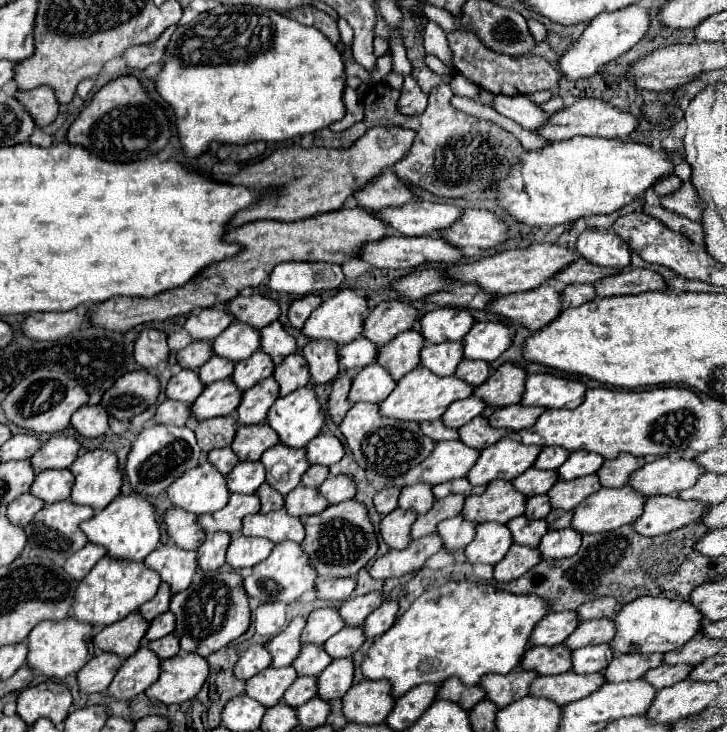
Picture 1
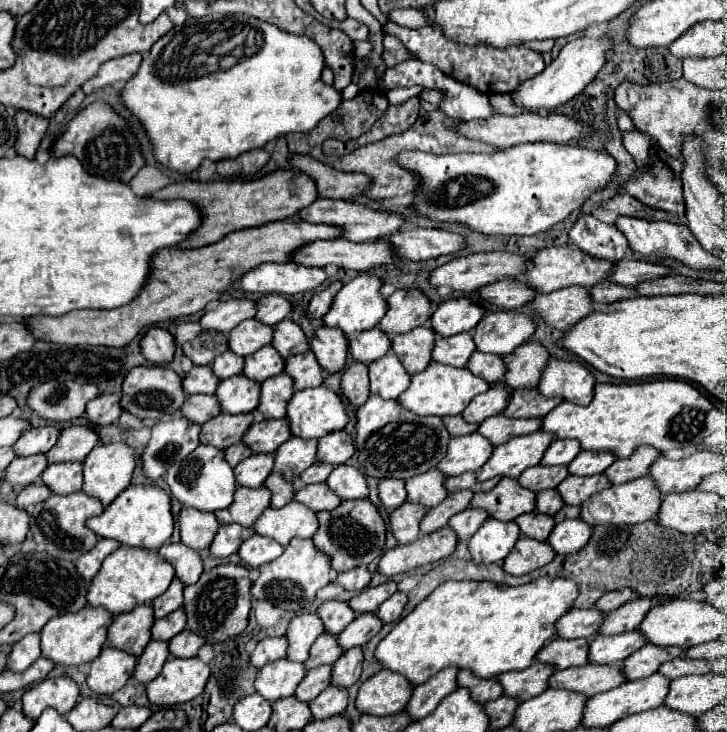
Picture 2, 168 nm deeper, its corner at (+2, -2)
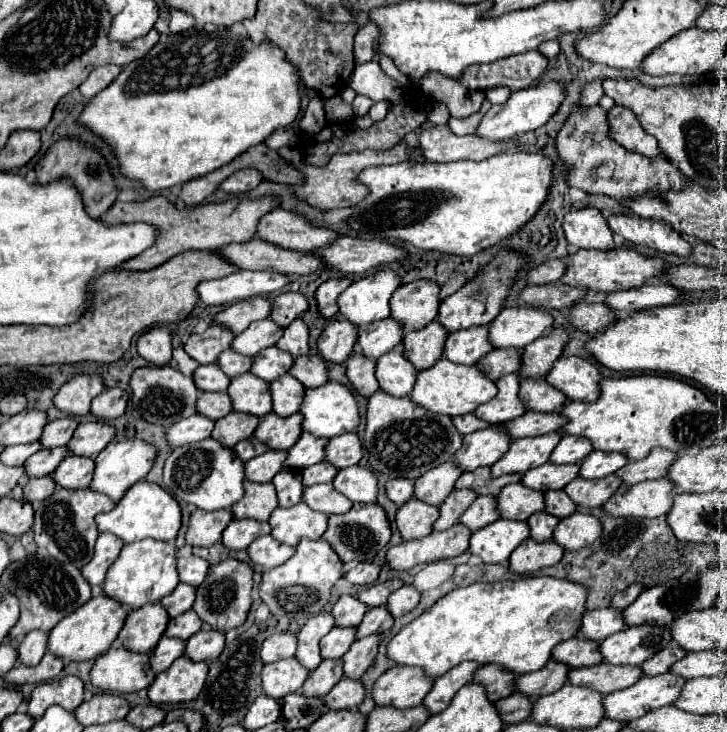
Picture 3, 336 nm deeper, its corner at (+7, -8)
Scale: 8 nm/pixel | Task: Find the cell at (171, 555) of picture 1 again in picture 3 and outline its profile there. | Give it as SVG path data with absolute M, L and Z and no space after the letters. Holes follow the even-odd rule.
M200 556L178 558L178 572L180 572L180 580L182 582L200 586L206 580L208 572L210 572L210 564Z

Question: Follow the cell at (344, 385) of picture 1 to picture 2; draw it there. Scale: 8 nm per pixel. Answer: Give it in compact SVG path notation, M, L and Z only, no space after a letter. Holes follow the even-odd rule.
M353 362L347 370L343 370L341 392L355 408L359 408L369 398L369 378L367 366L363 362Z

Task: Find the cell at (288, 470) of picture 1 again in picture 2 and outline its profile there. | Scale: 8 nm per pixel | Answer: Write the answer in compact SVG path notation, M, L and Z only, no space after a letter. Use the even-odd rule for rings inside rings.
M289 438L283 442L277 452L275 452L275 466L273 472L281 474L287 480L295 480L315 462L315 452L317 452L317 442L315 440L299 440L299 438Z

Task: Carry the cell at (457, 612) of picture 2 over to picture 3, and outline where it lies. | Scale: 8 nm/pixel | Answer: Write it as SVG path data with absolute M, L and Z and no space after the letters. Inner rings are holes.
M526 576L456 588L390 640L388 658L398 664L420 666L432 678L446 674L464 660L496 662L516 674L534 672L552 658L556 644L578 634L586 612L586 596L588 588L582 584L552 576Z

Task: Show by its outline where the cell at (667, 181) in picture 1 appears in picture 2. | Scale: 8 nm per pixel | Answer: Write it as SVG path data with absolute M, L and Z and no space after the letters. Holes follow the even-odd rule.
M625 132L623 146L633 156L637 168L645 170L649 162L649 136L643 132Z

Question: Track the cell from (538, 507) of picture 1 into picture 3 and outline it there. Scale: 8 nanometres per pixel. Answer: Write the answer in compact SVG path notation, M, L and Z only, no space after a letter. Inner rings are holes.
M550 490L546 492L546 512L566 518L576 512L576 504L570 500L570 496L564 490Z

